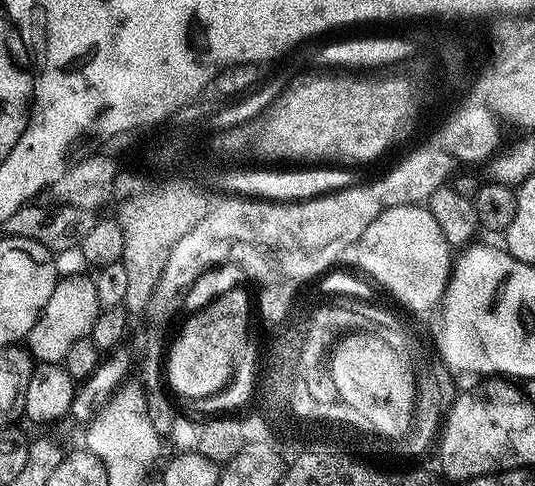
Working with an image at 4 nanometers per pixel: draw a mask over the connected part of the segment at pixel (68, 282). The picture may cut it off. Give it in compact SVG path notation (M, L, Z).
M84 272L82 274L69 274L60 277L53 288L53 296L49 296L49 301L46 302L45 308L39 314L37 324L33 324L33 328L27 333L25 346L32 359L34 359L36 363L62 363L69 348L72 347L77 340L80 340L80 338L90 335L100 309L101 307L97 300L97 284L90 273Z

